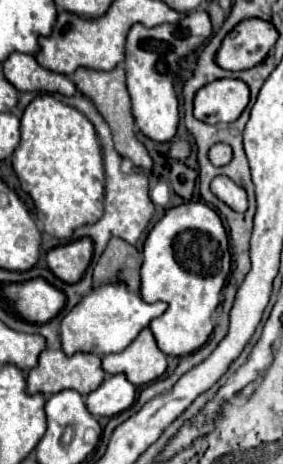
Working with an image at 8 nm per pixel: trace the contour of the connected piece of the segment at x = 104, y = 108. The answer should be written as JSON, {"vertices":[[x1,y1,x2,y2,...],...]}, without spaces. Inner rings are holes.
{"vertices":[[117,65,113,71,93,71,93,69,77,69,71,75,71,81,75,83,75,87,93,101,93,105,97,107,97,111,101,113,101,117,109,123,111,133,113,133,113,143,115,143,115,151,121,157,127,157,133,161,135,167,141,169,153,169,153,161,147,153,147,149,143,147,143,143,135,137,135,123,133,123,133,115,131,115,131,99,125,87,125,67]]}

